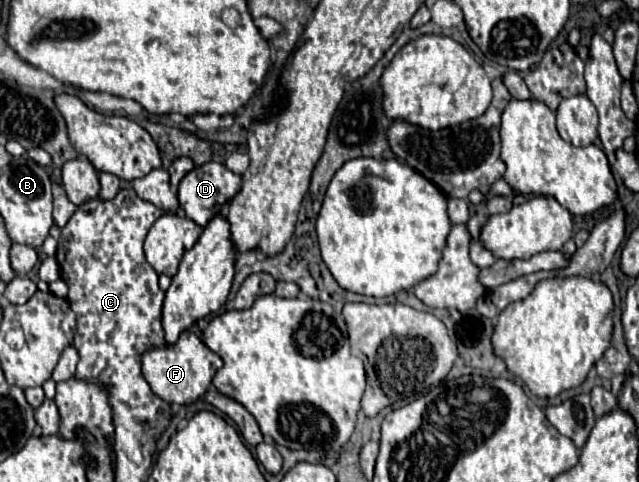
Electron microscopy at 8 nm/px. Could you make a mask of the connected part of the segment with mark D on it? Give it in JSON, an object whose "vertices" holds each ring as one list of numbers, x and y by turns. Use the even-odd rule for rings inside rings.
{"vertices":[[206,162,202,166,196,166,194,170,190,170,180,186,178,186,178,200,180,200,180,208,186,212,186,216,190,220,194,220,198,226,206,226,208,220,218,214,222,210,222,206,240,190,240,176,230,172,224,164,218,162]]}

